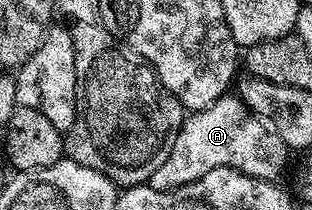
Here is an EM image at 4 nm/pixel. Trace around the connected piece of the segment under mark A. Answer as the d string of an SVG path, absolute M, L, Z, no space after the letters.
M237 95L220 97L211 107L190 112L171 146L171 155L148 179L155 191L178 189L198 181L207 171L238 169L252 177L276 182L291 150L262 118L252 113Z

